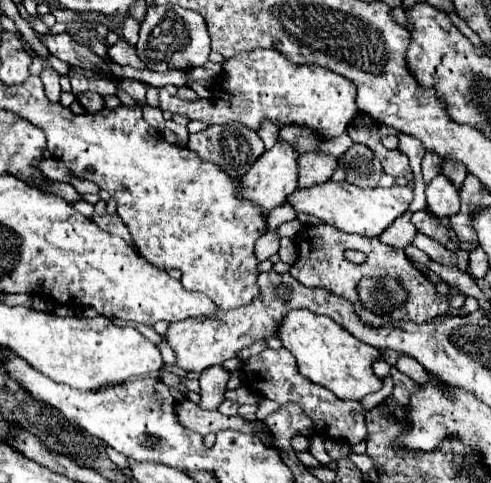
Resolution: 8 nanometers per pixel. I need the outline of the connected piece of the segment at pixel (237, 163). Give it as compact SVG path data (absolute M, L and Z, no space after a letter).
M240 123L212 125L200 133L190 135L186 147L196 151L198 155L202 155L202 159L210 159L212 163L218 163L232 177L244 175L254 165L254 161L264 153L264 143L258 137L258 133L254 133L252 129L248 129L246 125L240 125Z

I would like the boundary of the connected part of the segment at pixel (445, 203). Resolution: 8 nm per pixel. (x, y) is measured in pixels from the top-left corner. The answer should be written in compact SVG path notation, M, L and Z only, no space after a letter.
M442 173L426 185L426 199L436 217L452 217L460 211L460 195Z

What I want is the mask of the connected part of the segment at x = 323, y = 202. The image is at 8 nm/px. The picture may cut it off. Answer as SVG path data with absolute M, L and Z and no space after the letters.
M328 181L322 185L308 187L308 189L298 189L292 195L288 195L284 203L290 203L296 213L314 215L314 217L322 219L324 223L338 227L340 231L378 237L386 227L392 225L392 221L396 217L406 213L406 209L412 203L412 189L400 187L400 185L392 185L388 189L382 189L382 187L362 189L362 187L350 185L346 181L344 183Z

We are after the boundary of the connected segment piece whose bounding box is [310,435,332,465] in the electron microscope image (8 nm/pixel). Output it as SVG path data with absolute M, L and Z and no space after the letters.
M314 435L312 437L312 445L310 445L310 453L322 463L322 465L328 465L332 459L330 459L330 455L326 453L326 449L324 449L324 439L322 437L318 437L318 435Z

